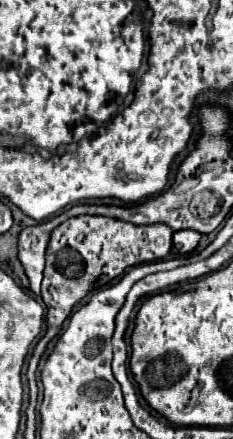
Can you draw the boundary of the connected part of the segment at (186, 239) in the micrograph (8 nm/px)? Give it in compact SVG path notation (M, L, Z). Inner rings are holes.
M183 229L183 231L175 231L173 233L173 249L179 253L179 255L187 255L191 253L197 243L199 243L201 235L197 231L191 231L191 229Z

